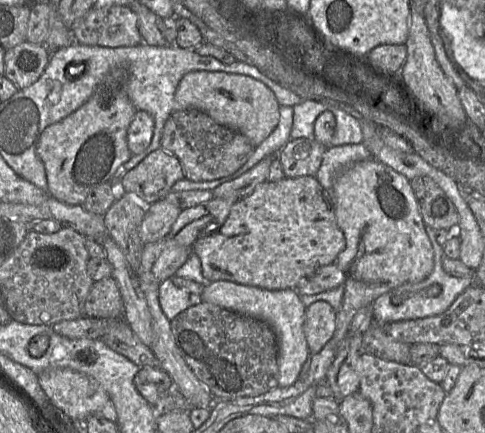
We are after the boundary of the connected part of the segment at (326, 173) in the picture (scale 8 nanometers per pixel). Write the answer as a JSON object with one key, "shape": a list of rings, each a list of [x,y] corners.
{"shape":[[[362,143],[326,147],[321,165],[315,175],[326,190],[331,189],[336,176],[344,167],[373,158],[370,151]]]}

